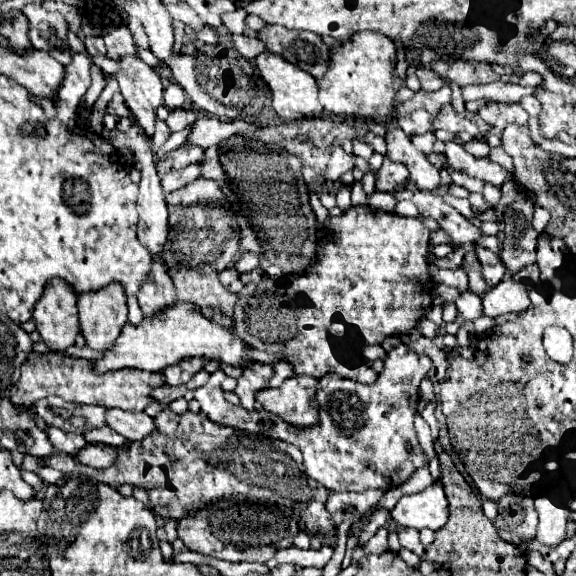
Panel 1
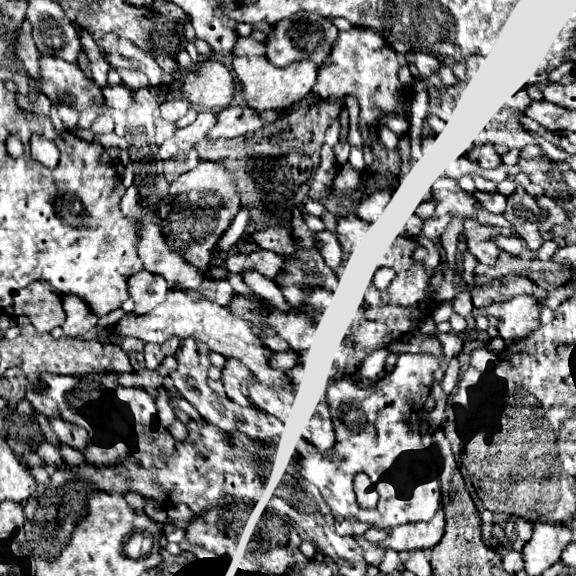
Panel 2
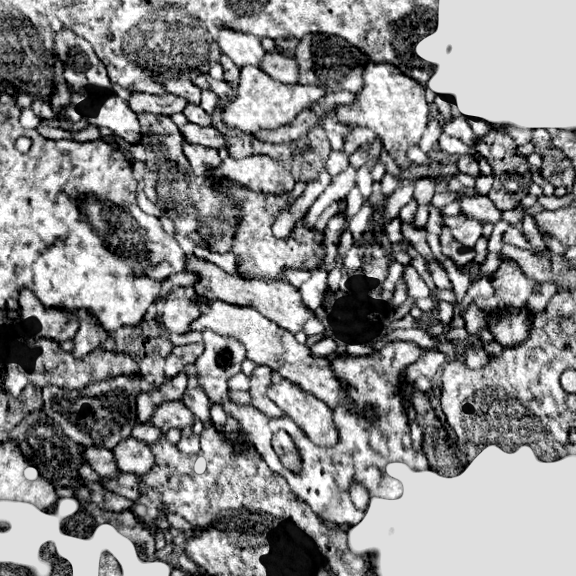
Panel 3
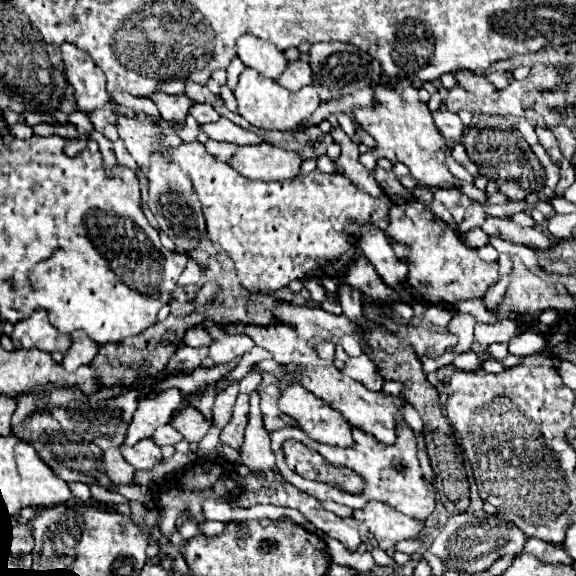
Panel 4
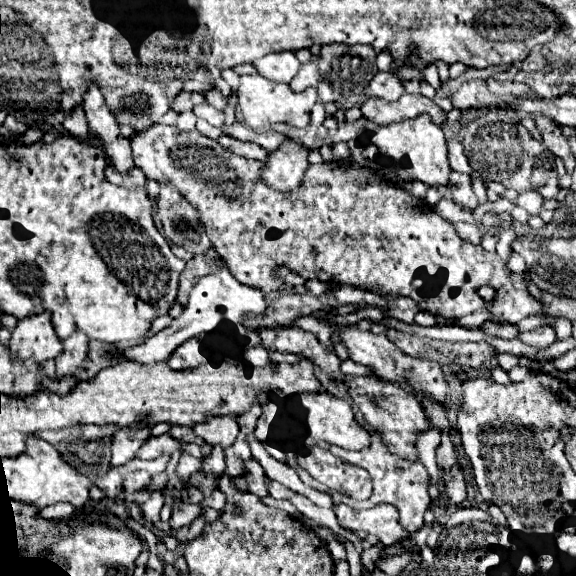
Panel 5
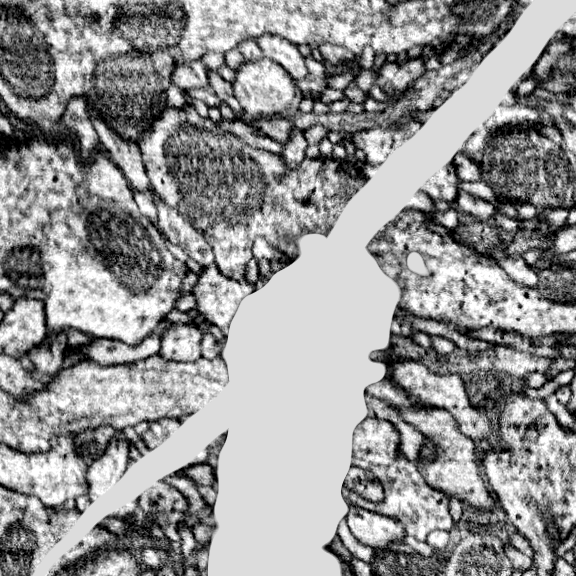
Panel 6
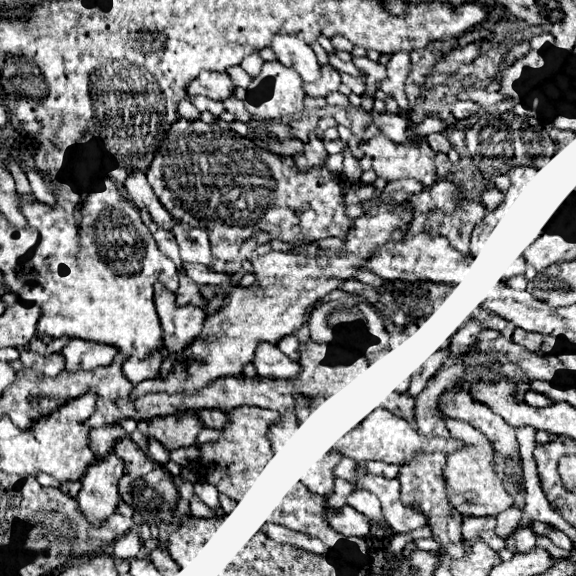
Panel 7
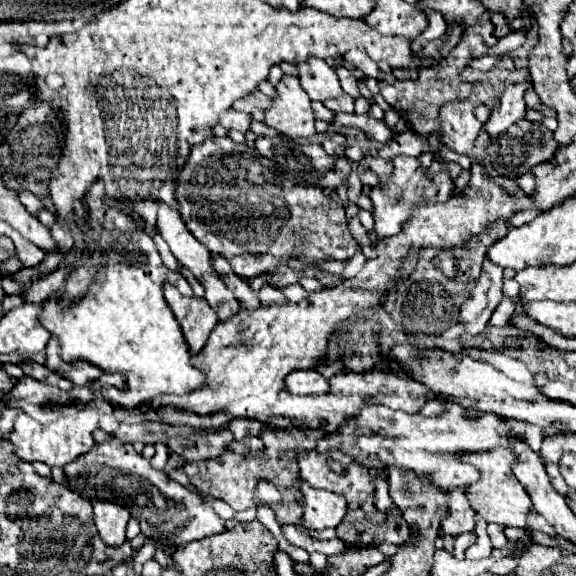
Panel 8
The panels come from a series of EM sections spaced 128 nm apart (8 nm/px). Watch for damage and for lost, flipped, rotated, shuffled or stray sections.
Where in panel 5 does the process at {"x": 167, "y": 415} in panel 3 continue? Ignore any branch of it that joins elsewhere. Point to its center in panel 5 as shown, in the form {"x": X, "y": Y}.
{"x": 220, "y": 432}

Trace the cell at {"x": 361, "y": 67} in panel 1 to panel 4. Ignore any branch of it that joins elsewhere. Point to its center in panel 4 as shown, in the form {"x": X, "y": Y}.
{"x": 403, "y": 125}

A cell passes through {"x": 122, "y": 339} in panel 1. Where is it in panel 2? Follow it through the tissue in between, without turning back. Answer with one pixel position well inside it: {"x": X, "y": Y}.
{"x": 220, "y": 329}

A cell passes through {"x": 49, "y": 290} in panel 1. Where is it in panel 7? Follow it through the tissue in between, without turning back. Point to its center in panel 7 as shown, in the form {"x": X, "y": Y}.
{"x": 16, "y": 327}

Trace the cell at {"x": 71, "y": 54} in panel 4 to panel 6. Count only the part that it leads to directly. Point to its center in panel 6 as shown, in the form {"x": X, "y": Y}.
{"x": 128, "y": 157}

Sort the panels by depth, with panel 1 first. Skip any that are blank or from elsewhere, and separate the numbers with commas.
1, 2, 3, 4, 5, 6, 7, 8

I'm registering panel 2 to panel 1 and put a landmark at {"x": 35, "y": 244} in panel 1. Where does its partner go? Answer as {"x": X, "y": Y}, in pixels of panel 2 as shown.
{"x": 22, "y": 247}

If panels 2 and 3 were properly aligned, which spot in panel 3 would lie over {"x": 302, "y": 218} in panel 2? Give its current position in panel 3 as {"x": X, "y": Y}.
{"x": 318, "y": 228}

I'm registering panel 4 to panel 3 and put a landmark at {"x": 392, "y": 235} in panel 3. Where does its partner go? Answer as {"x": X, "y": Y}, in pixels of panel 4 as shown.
{"x": 396, "y": 230}

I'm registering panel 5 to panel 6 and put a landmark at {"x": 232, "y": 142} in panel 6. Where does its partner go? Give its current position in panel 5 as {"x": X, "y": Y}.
{"x": 241, "y": 153}

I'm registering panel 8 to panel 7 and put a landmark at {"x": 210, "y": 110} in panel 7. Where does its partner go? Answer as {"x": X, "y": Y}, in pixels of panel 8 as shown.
{"x": 224, "y": 123}

